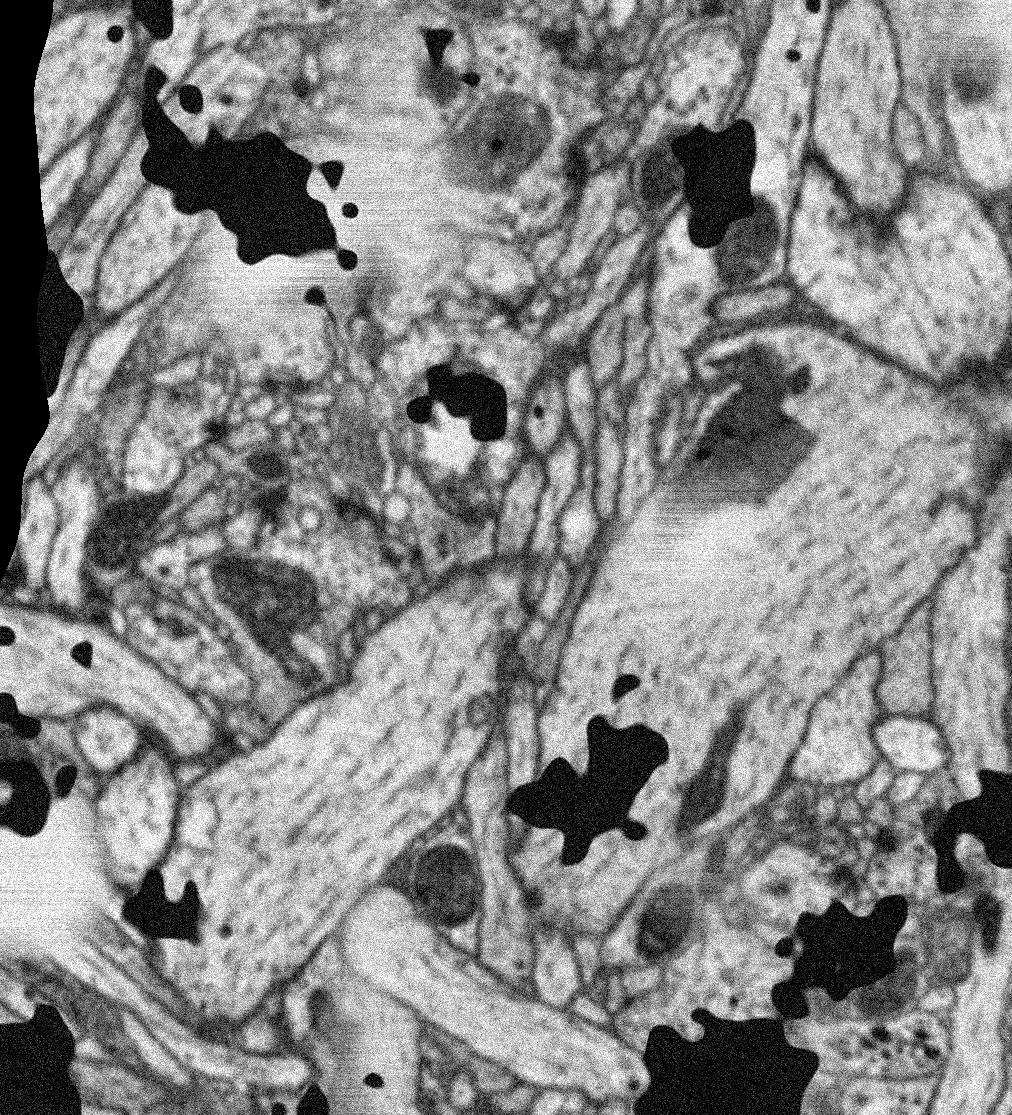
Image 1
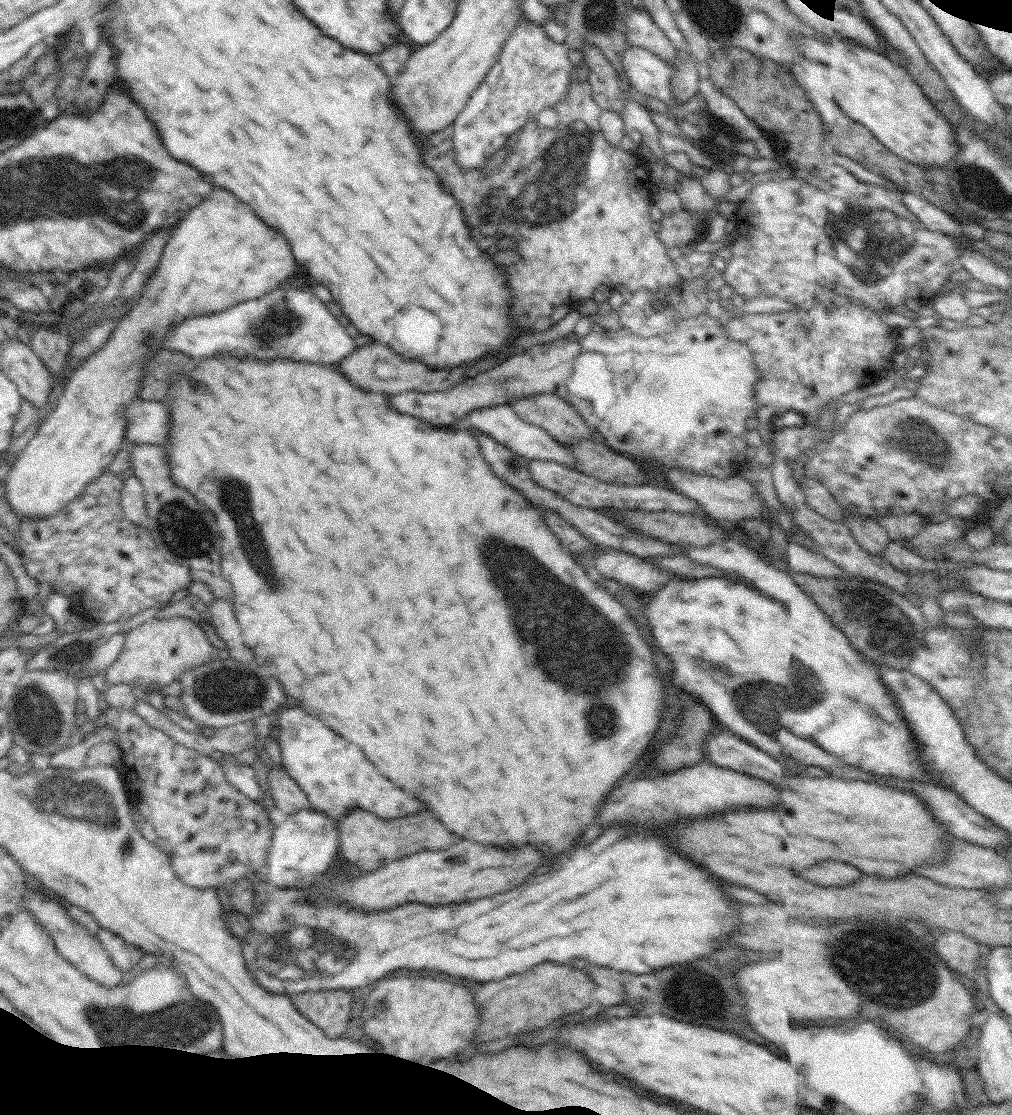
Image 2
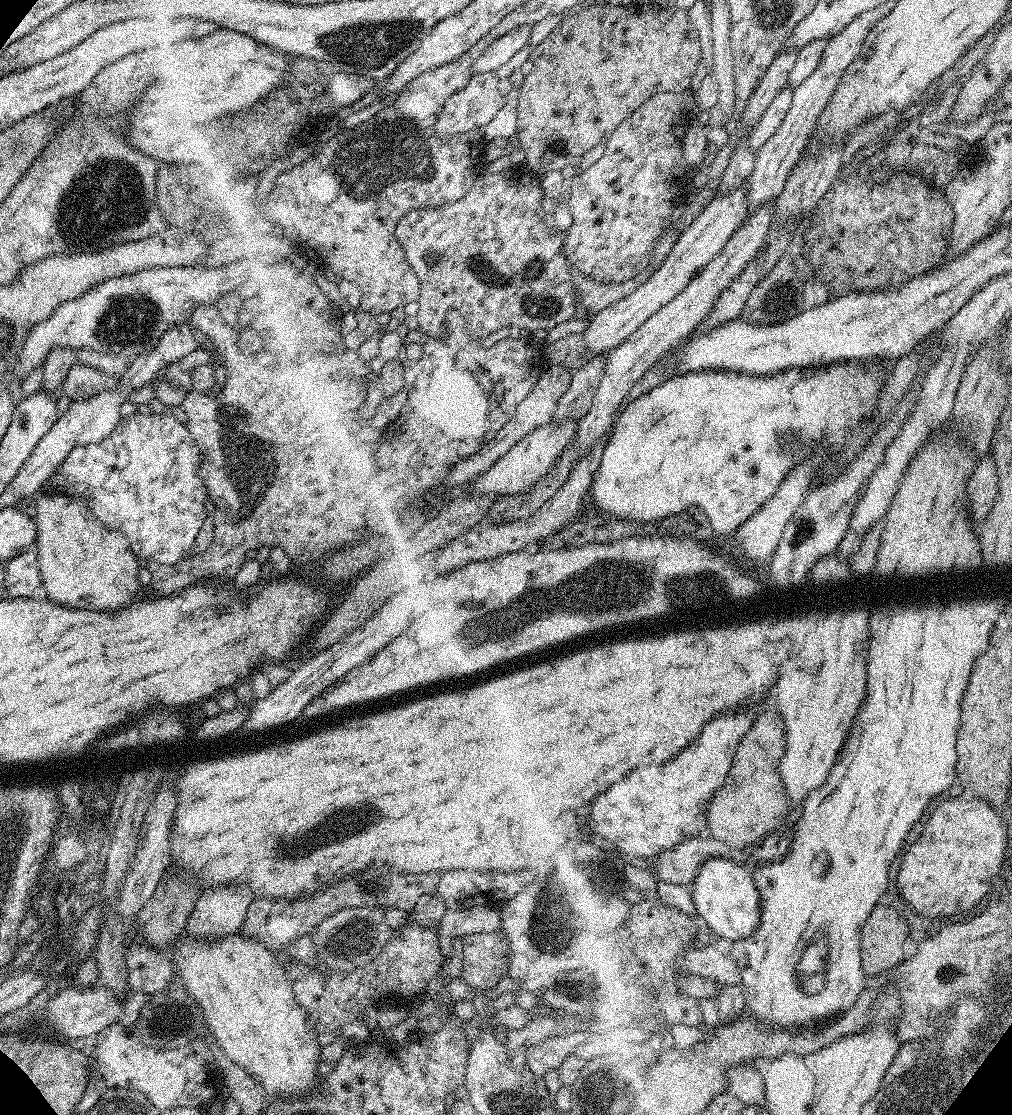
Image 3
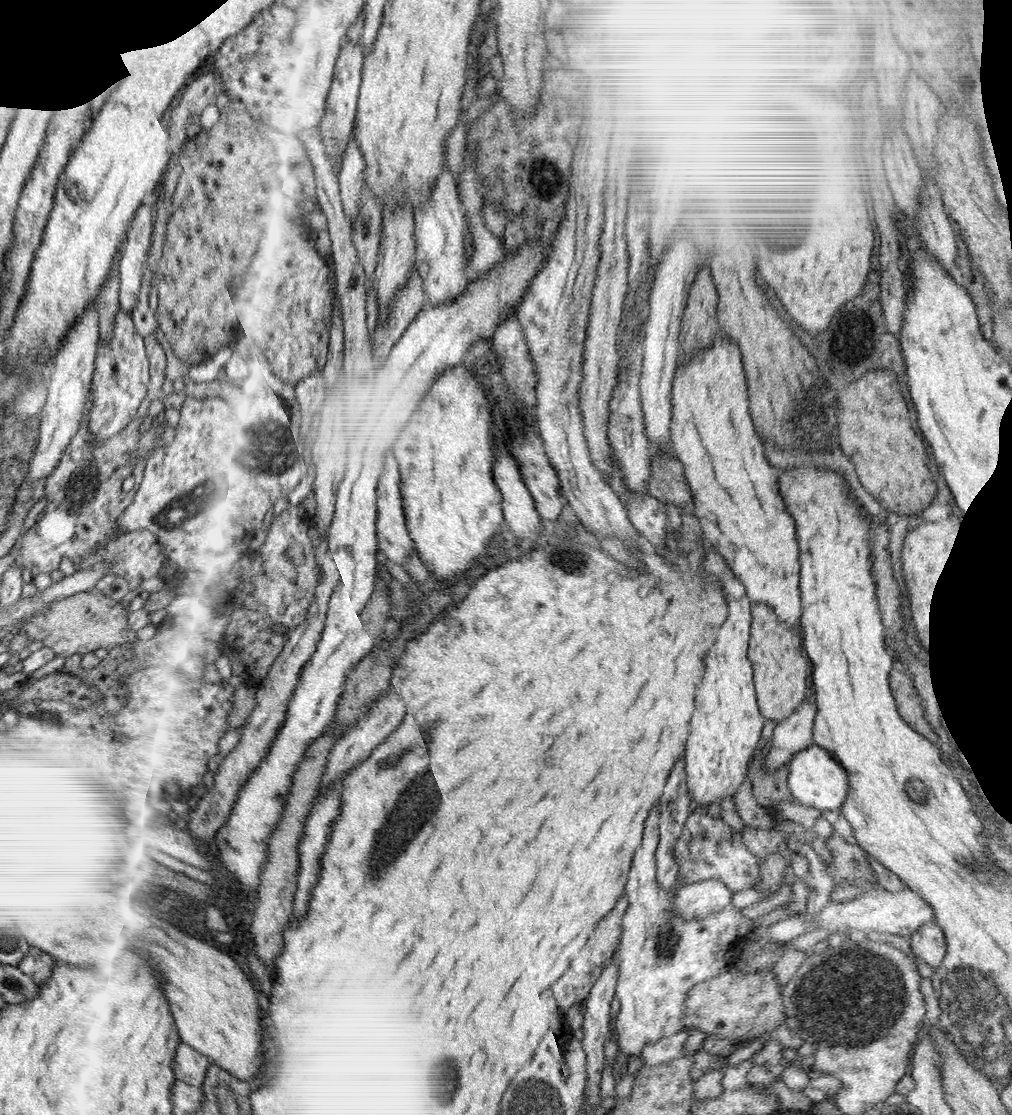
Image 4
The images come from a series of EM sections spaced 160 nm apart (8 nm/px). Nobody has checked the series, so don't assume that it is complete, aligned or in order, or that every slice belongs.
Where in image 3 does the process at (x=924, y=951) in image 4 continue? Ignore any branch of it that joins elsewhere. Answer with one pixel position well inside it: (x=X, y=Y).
(x=725, y=1108)

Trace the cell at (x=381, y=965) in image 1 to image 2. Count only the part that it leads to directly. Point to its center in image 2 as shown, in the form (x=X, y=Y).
(x=226, y=250)

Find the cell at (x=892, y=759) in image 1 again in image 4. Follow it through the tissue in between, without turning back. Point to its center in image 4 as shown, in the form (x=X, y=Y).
(x=816, y=778)

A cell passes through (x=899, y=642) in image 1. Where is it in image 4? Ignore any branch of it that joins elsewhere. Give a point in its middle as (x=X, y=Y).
(x=779, y=674)

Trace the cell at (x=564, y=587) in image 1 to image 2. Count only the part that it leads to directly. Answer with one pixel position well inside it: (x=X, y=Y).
(x=583, y=490)

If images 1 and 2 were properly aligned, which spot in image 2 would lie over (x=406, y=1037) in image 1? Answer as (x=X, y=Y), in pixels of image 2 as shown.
(x=115, y=270)

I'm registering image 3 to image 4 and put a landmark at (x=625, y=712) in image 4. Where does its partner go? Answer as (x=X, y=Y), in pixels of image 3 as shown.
(x=590, y=690)

